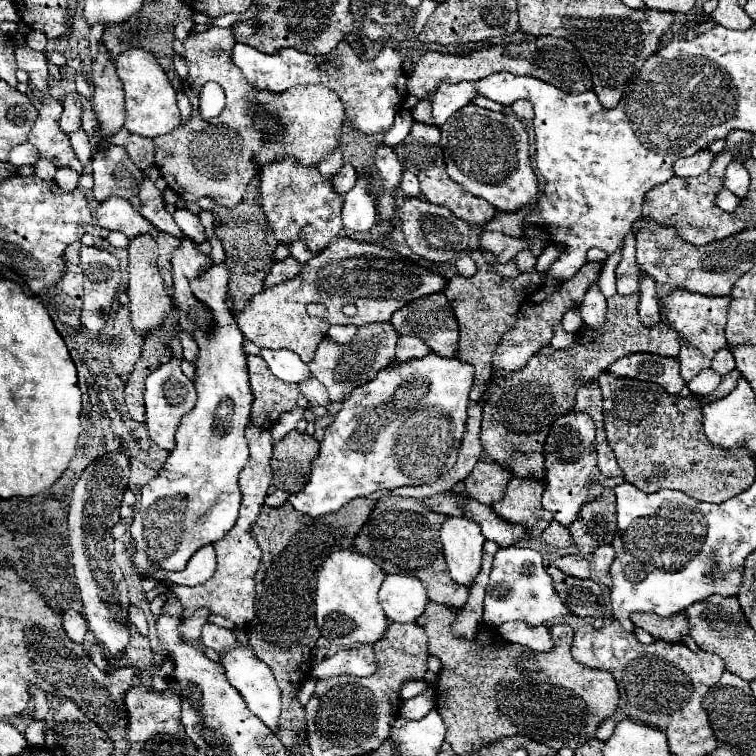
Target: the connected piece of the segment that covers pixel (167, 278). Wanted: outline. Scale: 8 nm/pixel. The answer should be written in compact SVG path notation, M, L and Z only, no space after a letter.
M163 231L157 233L155 241L159 245L159 261L157 261L157 265L159 265L159 271L161 271L161 277L163 277L165 285L171 287L171 283L173 283L173 277L171 277L171 255L181 245L181 241L175 241L175 237L171 237L171 235L163 233Z

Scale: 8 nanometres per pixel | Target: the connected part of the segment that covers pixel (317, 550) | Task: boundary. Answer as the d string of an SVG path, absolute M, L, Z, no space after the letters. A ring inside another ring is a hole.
M379 491L371 497L357 497L349 505L343 505L343 509L317 519L299 513L289 505L289 501L281 507L263 505L255 525L251 527L251 535L257 539L263 557L255 575L257 615L255 621L251 621L247 635L249 645L255 649L259 659L271 667L281 689L283 713L277 737L287 749L291 749L295 743L303 743L305 739L305 711L297 701L297 691L301 689L299 683L309 677L311 649L321 637L315 625L315 585L319 567L333 547L353 549L355 537L359 535L361 527L367 523L379 497L383 495L391 495L391 491Z

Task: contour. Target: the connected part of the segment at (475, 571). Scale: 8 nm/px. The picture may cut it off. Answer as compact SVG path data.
M447 517L441 525L441 543L453 581L471 589L481 571L485 543L479 525L465 517Z

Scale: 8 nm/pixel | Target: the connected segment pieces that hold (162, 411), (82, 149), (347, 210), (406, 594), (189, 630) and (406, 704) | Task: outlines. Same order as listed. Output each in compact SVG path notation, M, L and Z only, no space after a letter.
M179 326L173 331L171 339L171 348L173 350L173 358L167 365L159 367L157 371L153 371L147 379L145 379L145 425L147 431L151 435L151 439L171 451L175 447L175 431L183 419L183 415L187 415L195 403L197 403L197 393L195 393L195 385L191 379L185 377L185 373L181 371L181 360L183 358L182 347L180 346Z
M79 129L79 131L71 133L69 139L73 143L73 149L75 149L81 165L89 165L91 163L91 157L93 157L93 145L91 145L87 133L83 129Z
M359 177L357 185L345 195L341 217L345 229L351 231L367 231L373 227L377 217L377 207L371 197L369 177Z
M387 575L379 589L379 603L389 621L413 623L427 605L427 591L415 577Z
M201 607L201 609L195 611L193 617L185 619L183 621L183 639L189 641L189 643L199 641L201 639L201 629L203 629L205 623L209 623L209 617L211 617L211 611Z
M429 689L429 691L427 691L425 695L421 695L421 697L403 701L403 703L401 703L401 709L399 709L399 715L405 717L405 719L421 719L421 717L425 717L433 707L435 707L435 699L433 699L433 691Z

